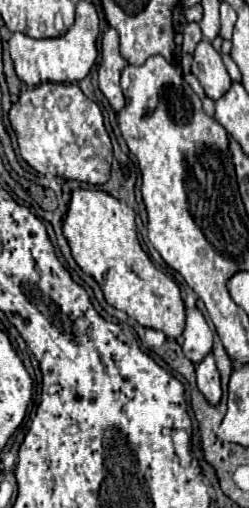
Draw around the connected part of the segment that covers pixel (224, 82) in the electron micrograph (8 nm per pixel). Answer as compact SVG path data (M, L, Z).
M203 40L197 44L193 52L193 74L205 88L207 98L219 100L231 88L231 76L227 74L221 54L211 46L211 42Z

